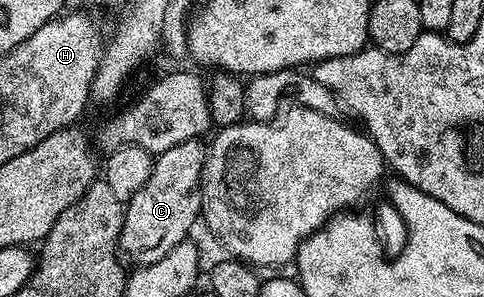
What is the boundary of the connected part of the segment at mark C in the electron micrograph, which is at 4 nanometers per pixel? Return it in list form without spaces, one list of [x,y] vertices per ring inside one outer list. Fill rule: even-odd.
[[[201,139],[180,142],[172,150],[157,153],[154,169],[142,190],[128,201],[122,217],[118,246],[123,257],[163,256],[172,246],[189,237],[189,227],[200,220],[202,211],[202,167],[207,145]]]

